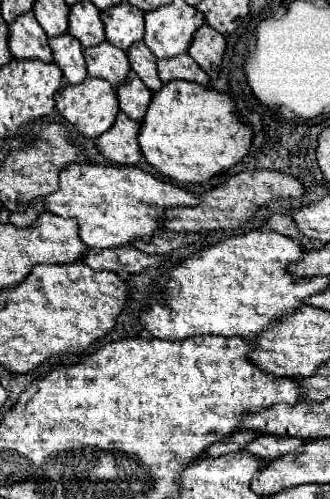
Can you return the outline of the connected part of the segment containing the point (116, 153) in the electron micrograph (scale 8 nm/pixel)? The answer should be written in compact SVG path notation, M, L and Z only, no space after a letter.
M119 113L115 125L107 133L97 137L95 143L99 151L113 163L137 165L143 159L141 147L137 141L139 131L141 131L141 123L137 123L135 119L129 119L125 113Z

